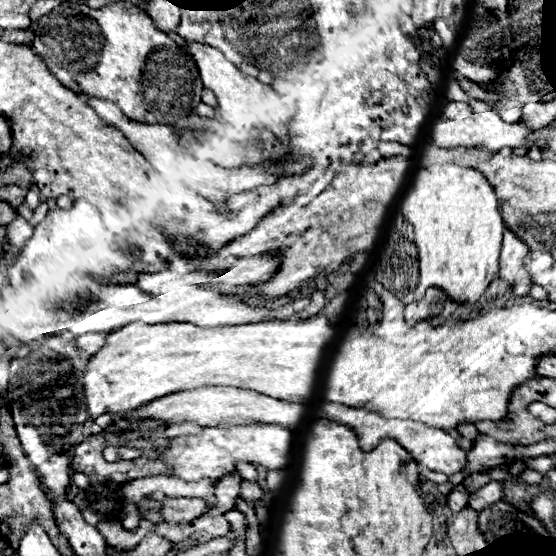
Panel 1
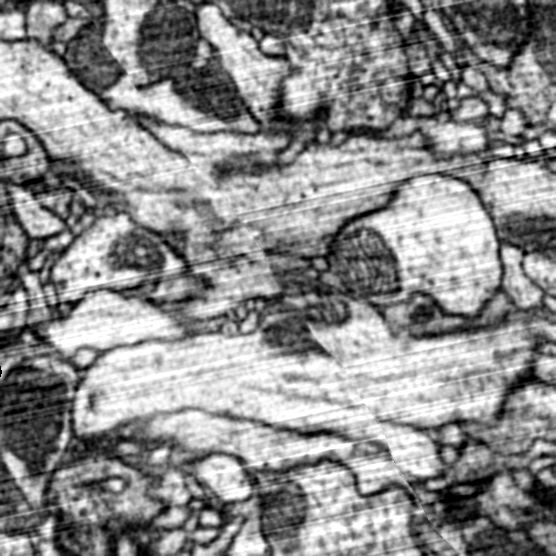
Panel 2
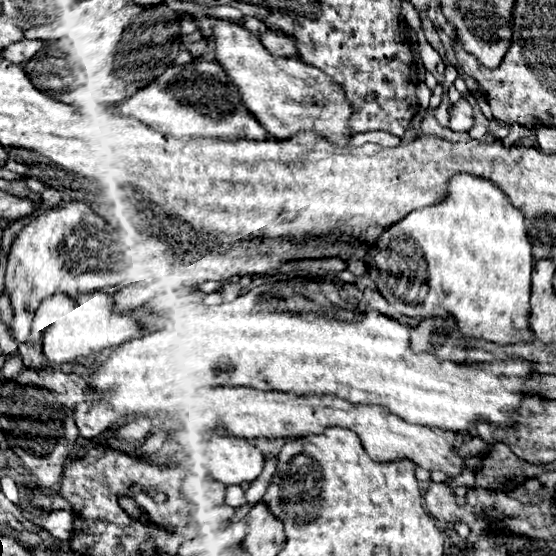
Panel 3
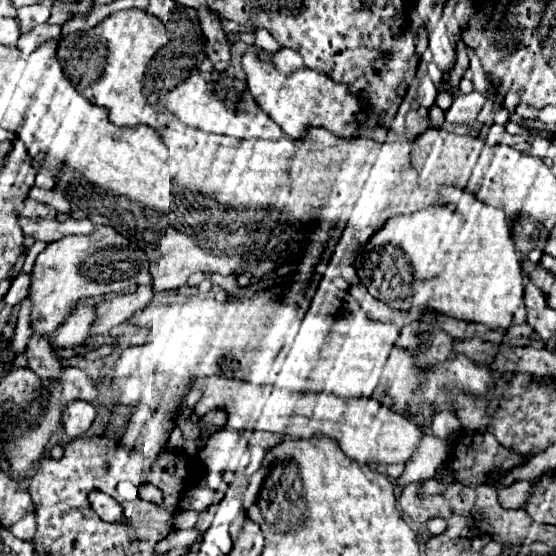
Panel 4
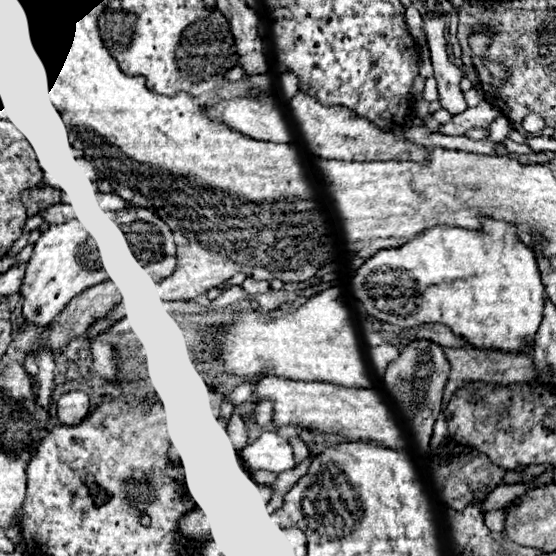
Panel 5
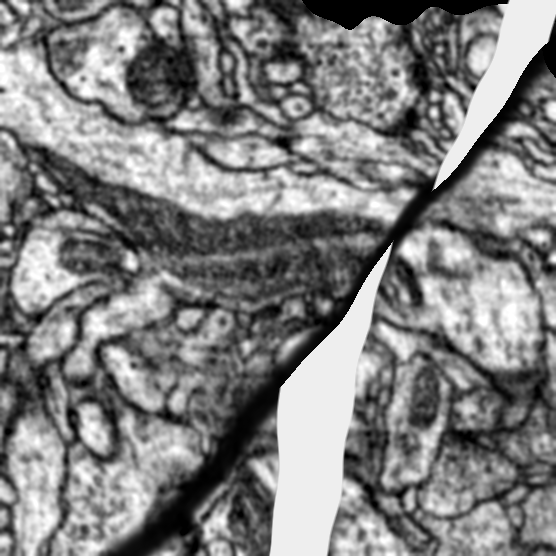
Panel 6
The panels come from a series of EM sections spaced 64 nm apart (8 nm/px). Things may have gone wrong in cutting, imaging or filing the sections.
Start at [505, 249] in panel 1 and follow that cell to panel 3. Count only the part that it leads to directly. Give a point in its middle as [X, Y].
[549, 321]

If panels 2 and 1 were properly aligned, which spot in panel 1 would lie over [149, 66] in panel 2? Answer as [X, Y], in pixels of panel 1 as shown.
[146, 104]

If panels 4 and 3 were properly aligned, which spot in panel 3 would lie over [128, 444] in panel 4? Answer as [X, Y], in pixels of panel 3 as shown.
[146, 445]

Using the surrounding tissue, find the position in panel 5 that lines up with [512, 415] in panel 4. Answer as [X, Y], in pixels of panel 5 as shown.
[508, 432]

